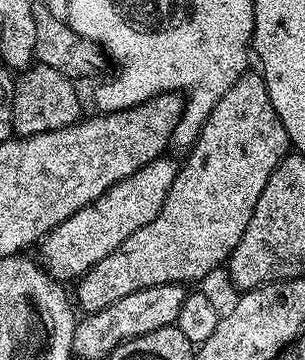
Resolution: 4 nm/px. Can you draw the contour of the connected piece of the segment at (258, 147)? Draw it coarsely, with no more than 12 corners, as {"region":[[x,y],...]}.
{"region":[[245,72],[162,212],[79,279],[84,314],[200,282],[242,240],[289,150]]}

